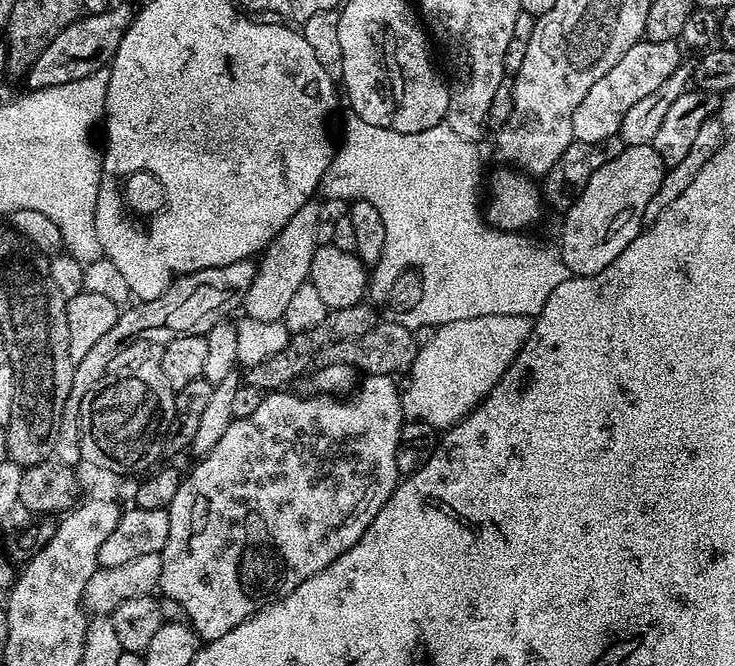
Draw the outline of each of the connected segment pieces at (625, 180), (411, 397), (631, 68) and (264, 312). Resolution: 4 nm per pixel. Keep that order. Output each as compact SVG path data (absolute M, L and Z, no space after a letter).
M651 144L621 149L617 156L609 155L607 162L590 174L584 189L563 213L558 251L569 273L593 276L606 270L645 227L646 205L654 198L658 186L662 186L666 165Z
M490 314L478 318L462 318L458 322L441 324L428 341L423 341L420 353L410 369L412 381L402 392L405 417L413 420L424 420L433 424L438 430L447 430L453 424L463 420L488 397L491 390L508 372L508 368L516 361L520 348L531 337L534 324L527 316L511 316L510 314Z
M639 40L626 54L622 54L622 59L610 69L603 77L590 86L590 91L582 102L578 102L578 110L574 110L572 117L572 138L582 142L594 142L604 144L608 139L619 137L622 118L630 106L635 106L641 98L654 94L670 74L682 62L682 48L677 41L670 42L650 42L649 40Z
M319 203L303 204L292 215L290 222L286 222L286 226L282 226L280 233L269 242L256 264L253 281L244 292L243 315L262 321L283 320L286 305L291 301L292 295L298 291L298 286L309 283L310 266L321 243L320 220L322 221L322 208Z

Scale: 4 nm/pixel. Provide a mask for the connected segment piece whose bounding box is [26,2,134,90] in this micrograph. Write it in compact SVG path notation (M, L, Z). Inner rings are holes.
M113 3L111 8L104 12L93 12L81 15L80 19L75 20L70 26L66 26L50 43L46 50L34 62L34 66L26 73L27 87L35 90L37 88L49 88L59 83L62 78L60 68L68 68L72 60L100 60L96 62L108 62L116 55L118 46L126 34L128 27L132 25L134 8L128 4Z

